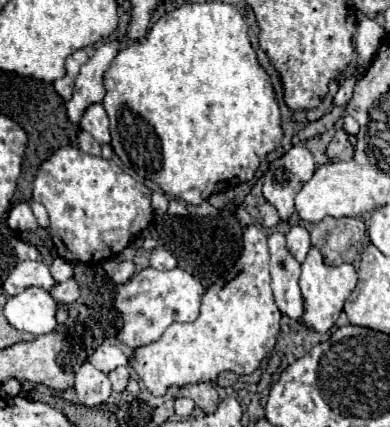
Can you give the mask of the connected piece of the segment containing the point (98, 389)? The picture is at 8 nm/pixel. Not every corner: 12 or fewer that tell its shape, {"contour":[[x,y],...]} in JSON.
{"contour":[[90,362],[76,372],[74,390],[84,406],[100,406],[112,384]]}

